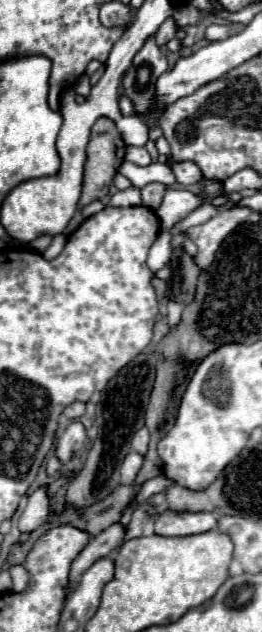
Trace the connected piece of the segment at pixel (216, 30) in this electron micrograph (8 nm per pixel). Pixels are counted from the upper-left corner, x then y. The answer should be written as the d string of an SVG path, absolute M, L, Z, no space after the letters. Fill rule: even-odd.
M231 23L231 25L211 25L211 27L207 27L205 37L207 37L209 41L221 41L221 39L227 39L229 35L239 33L239 27L241 27L241 23Z

